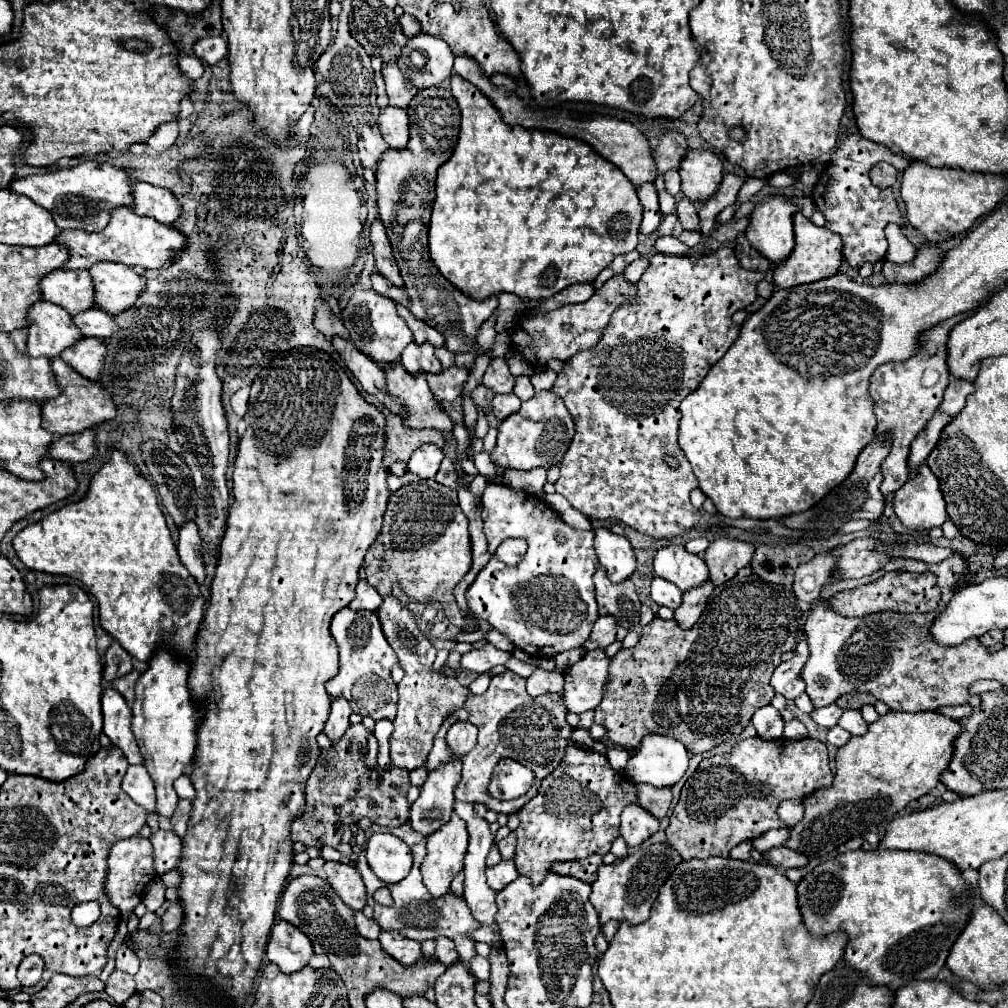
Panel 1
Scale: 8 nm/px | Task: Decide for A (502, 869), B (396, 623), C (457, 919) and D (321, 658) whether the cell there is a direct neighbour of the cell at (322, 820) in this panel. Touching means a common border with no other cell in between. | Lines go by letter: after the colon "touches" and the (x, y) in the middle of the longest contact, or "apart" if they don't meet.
A: apart
B: touches (400, 767)
C: touches (389, 827)
D: touches (304, 797)

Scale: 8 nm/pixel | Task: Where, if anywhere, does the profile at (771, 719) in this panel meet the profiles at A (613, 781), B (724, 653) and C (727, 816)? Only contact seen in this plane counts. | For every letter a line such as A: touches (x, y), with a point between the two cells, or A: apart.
A: apart
B: touches (757, 710)
C: touches (768, 739)

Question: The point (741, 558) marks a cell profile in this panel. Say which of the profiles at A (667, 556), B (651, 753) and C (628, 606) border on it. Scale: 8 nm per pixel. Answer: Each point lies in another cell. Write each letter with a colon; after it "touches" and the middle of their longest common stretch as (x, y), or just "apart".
A: touches (706, 565)
B: apart
C: apart

